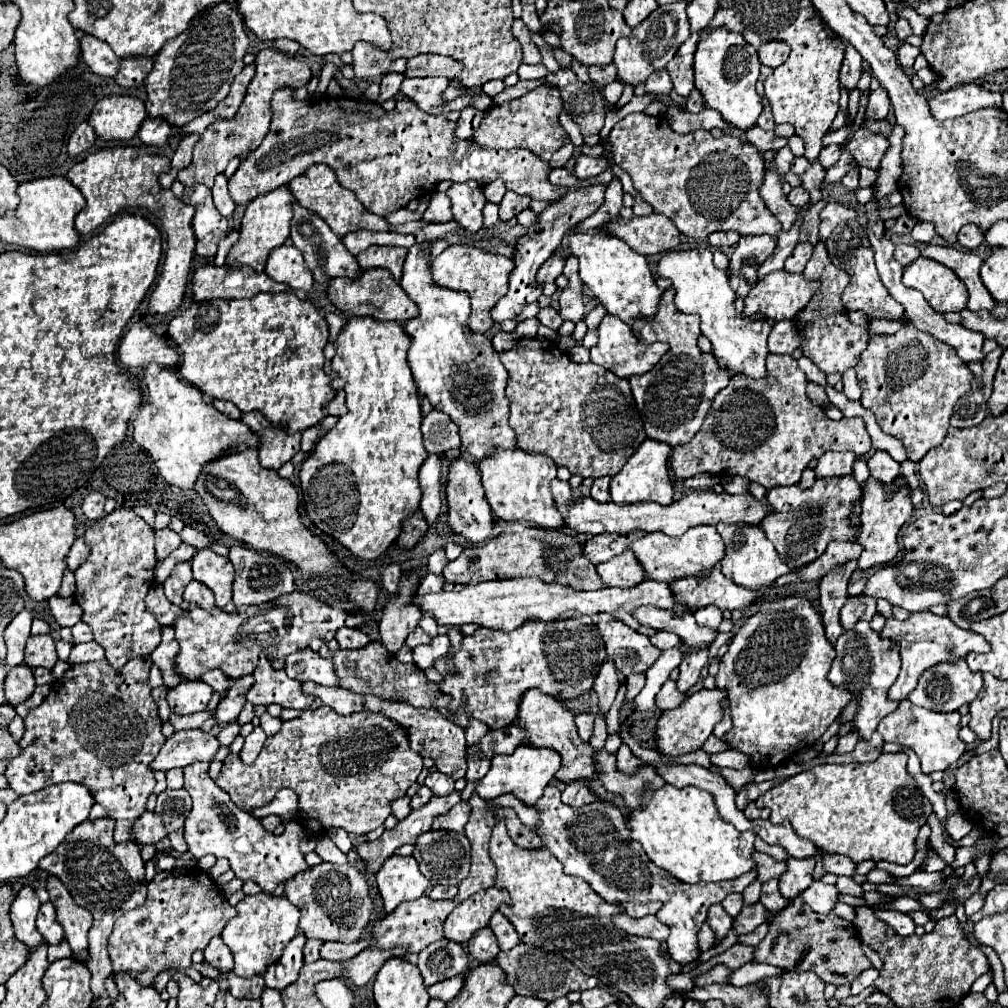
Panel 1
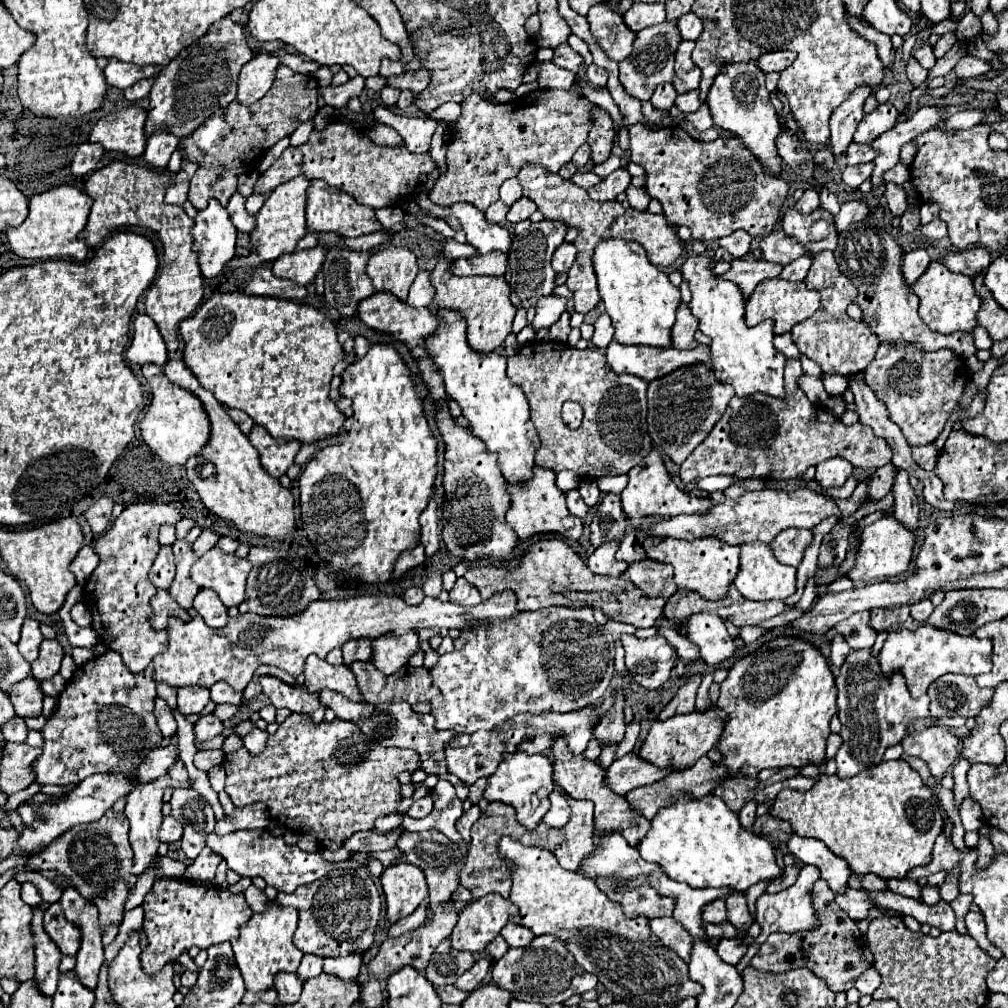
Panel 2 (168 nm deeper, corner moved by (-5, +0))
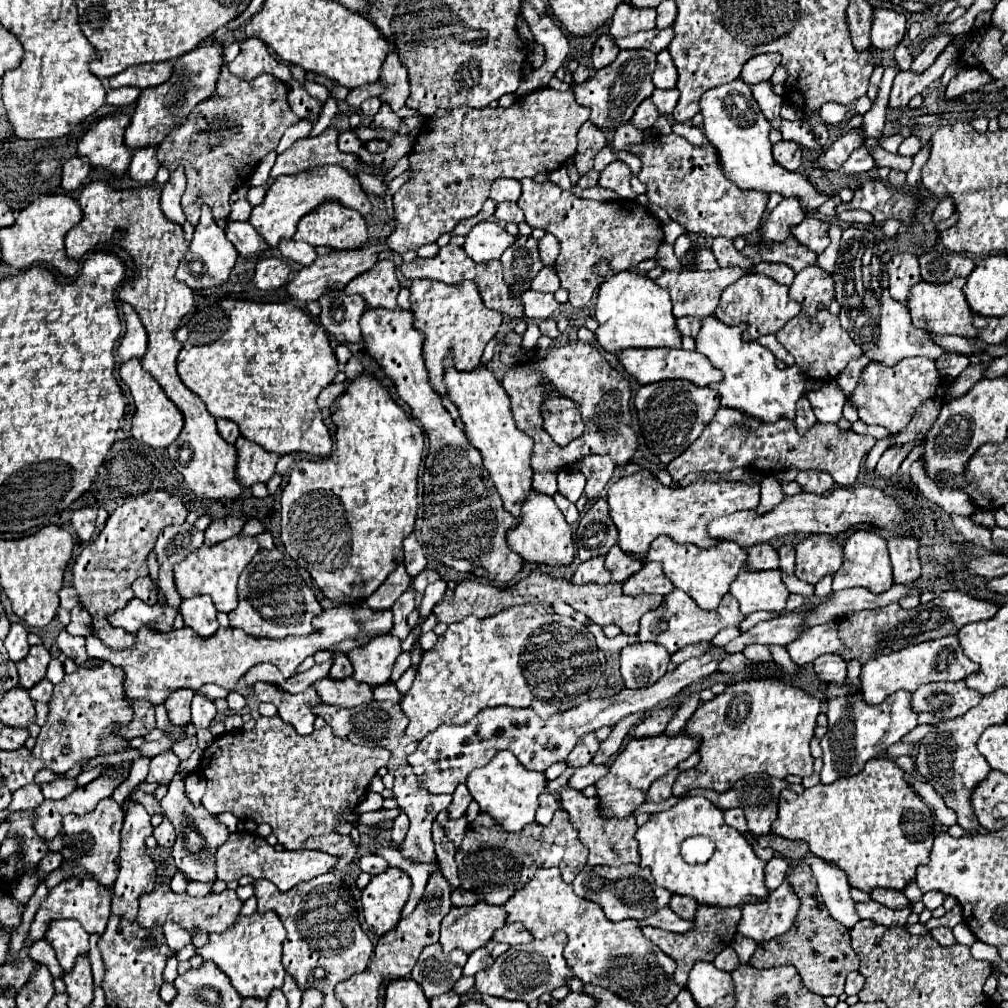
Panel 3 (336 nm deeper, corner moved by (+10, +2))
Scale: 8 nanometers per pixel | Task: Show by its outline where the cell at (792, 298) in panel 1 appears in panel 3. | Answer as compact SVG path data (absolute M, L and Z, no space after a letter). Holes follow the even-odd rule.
M749 273L743 275L737 283L729 285L723 295L721 295L721 305L715 309L715 317L721 319L727 325L739 325L739 323L747 323L747 337L751 341L759 339L761 335L769 335L769 333L777 333L789 319L793 319L795 315L799 315L801 305L793 299L789 299L787 293L789 287L775 283L773 279L761 275L761 273Z

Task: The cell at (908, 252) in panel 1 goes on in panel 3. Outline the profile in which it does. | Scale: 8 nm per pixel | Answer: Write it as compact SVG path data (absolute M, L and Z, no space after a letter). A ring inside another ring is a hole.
M895 253L887 263L887 273L889 273L891 297L905 303L909 287L921 279L917 257L913 253Z

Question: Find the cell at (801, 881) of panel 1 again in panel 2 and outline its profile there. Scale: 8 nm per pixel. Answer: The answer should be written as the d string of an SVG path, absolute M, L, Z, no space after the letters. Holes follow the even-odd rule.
M806 865L800 869L798 881L786 889L780 891L776 895L764 893L762 897L758 897L756 901L756 921L762 927L762 933L756 939L756 945L762 945L770 933L802 933L802 931L812 931L816 925L820 925L820 921L816 919L816 909L812 905L812 885L816 883L816 879L820 877L820 871L812 865Z

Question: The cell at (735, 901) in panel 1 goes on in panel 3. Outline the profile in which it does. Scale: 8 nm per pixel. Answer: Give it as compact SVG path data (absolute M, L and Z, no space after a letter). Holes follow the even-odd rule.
M699 905L697 915L695 915L695 927L689 933L671 933L671 931L663 931L657 927L643 927L643 935L649 941L653 941L659 949L663 949L669 957L675 959L675 963L679 967L677 967L673 977L685 989L687 973L693 967L693 963L697 959L713 961L713 957L721 951L721 941L723 941L723 947L727 947L731 943L733 935L737 933L739 919L741 919L741 907L705 907L705 905Z

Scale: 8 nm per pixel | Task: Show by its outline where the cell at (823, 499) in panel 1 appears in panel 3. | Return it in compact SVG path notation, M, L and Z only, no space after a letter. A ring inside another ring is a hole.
M759 543L759 545L753 545L747 549L749 553L749 559L747 559L747 565L751 569L775 569L779 565L779 555L777 555L777 549L771 547L769 543Z

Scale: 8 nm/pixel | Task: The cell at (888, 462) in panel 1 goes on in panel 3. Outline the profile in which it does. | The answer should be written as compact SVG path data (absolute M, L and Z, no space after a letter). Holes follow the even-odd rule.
M909 533L893 535L887 541L893 563L893 581L911 585L921 575L921 563L917 557L917 537Z

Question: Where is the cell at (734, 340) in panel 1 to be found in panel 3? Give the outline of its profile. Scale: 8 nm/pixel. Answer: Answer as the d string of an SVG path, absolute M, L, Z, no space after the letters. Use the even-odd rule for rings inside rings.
M709 315L701 319L701 329L695 337L695 349L709 357L713 367L723 373L723 381L711 385L719 391L721 405L739 409L763 421L777 421L781 417L793 419L795 403L803 393L805 375L801 375L797 365L787 367L785 371L777 369L773 353L757 341L743 341L743 331L743 327L729 327Z

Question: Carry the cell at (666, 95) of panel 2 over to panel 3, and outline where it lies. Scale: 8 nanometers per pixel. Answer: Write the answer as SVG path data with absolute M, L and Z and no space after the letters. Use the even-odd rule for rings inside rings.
M651 97L645 99L645 103L641 103L633 115L633 125L639 127L639 129L651 129L653 123L657 121L659 117L659 111L653 107L653 101Z

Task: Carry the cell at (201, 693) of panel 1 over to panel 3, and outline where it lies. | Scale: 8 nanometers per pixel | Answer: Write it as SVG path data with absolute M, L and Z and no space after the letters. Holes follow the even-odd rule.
M173 691L173 695L169 695L169 699L165 701L169 719L173 725L187 725L191 715L189 715L189 705L193 699L193 691Z

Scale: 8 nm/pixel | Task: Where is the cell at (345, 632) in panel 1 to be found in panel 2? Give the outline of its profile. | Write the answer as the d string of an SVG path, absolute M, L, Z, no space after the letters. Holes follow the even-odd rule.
M364 639L348 641L348 645L342 647L342 655L344 655L344 665L352 665L354 661L368 661L372 657L370 641Z

